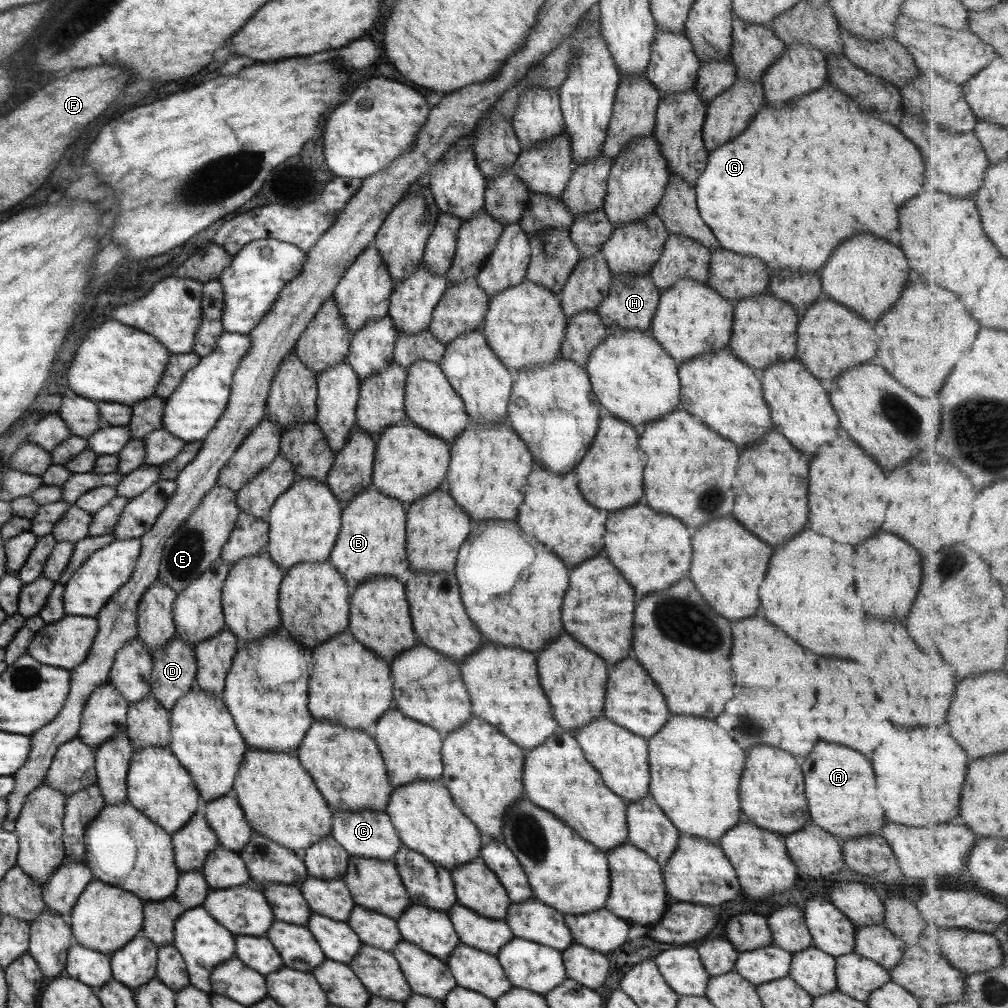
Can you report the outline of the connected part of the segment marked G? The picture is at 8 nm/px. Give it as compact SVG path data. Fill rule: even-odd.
M825 82L818 90L791 100L783 108L761 108L741 136L723 143L723 145L708 153L707 165L705 165L703 173L697 177L692 187L699 216L719 241L721 249L729 250L739 255L749 254L749 256L755 256L755 258L763 260L769 268L781 268L781 270L793 270L793 272L797 272L797 270L813 272L813 270L817 270L817 268L821 268L825 264L825 260L829 258L829 254L833 252L837 242L843 242L845 238L849 238L849 234L865 230L865 232L871 232L871 234L875 234L879 238L887 238L887 234L897 228L897 206L901 206L901 202L913 198L921 190L923 164L921 164L919 154L917 147L912 142L909 142L907 138L903 138L891 124L885 124L879 118L863 114L859 110L857 102L848 98L837 88L834 88L833 85ZM811 172L819 172L819 176L827 176L827 178L807 178L807 176L815 176ZM803 180L835 180L835 182L803 182Z

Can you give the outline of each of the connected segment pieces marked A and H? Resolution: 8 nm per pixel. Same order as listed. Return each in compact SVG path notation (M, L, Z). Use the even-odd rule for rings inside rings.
M817 742L807 758L801 762L801 772L805 778L805 800L811 822L839 841L863 836L863 832L873 832L883 824L883 810L875 800L875 776L871 764L855 750L845 746L835 746L827 742ZM861 820L869 830L859 828Z
M635 273L617 275L610 277L610 287L607 297L597 305L596 313L605 325L608 334L623 333L623 331L641 331L649 332L651 319L653 318L658 302L660 292L649 274Z

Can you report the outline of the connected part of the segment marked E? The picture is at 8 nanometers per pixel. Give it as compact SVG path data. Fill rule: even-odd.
M213 485L205 493L201 503L183 521L183 525L179 525L173 534L169 535L168 541L161 550L156 580L173 589L175 594L185 589L190 580L198 578L215 560L220 559L222 547L227 543L229 533L237 522L238 514L235 493L229 487Z

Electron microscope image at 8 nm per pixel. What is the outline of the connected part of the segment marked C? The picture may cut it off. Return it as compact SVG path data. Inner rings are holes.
M332 811L330 835L348 854L382 861L392 860L401 847L399 836L383 811Z

